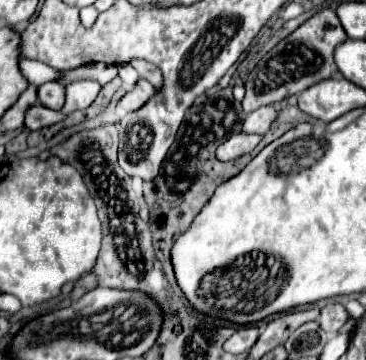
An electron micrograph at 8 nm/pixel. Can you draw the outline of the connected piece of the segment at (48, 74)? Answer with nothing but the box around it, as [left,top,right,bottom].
[21,59,63,85]

